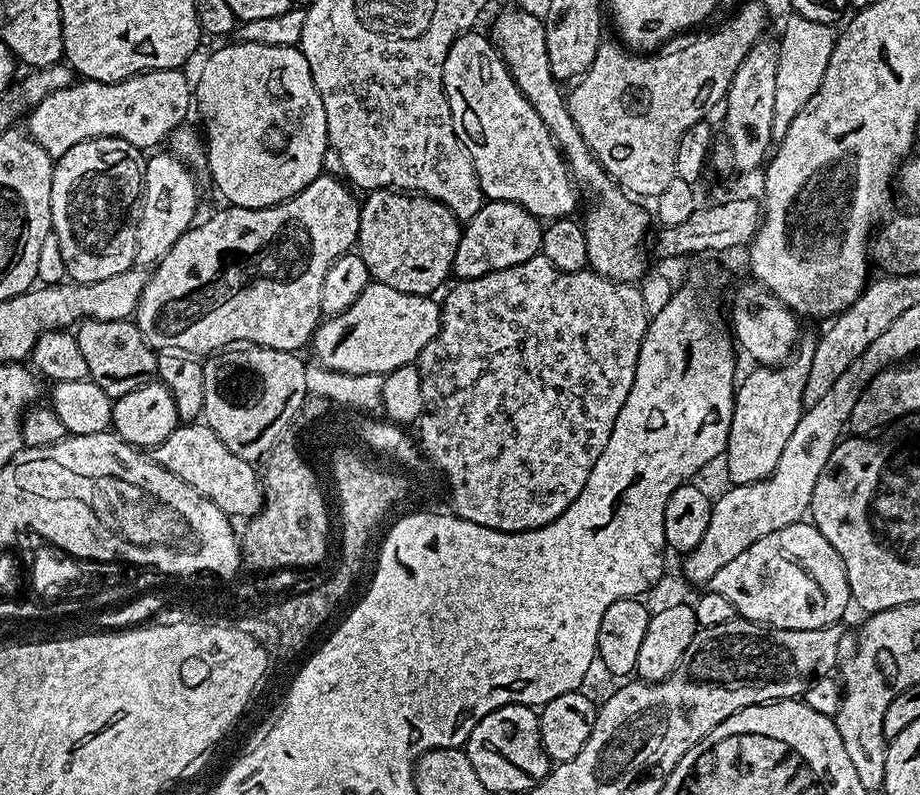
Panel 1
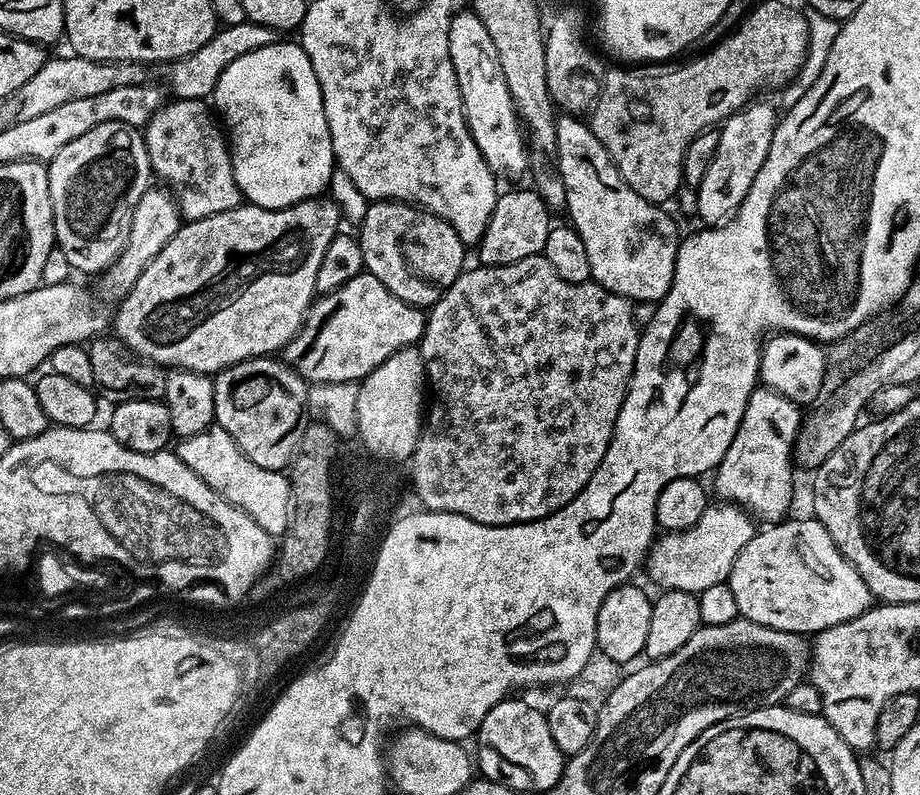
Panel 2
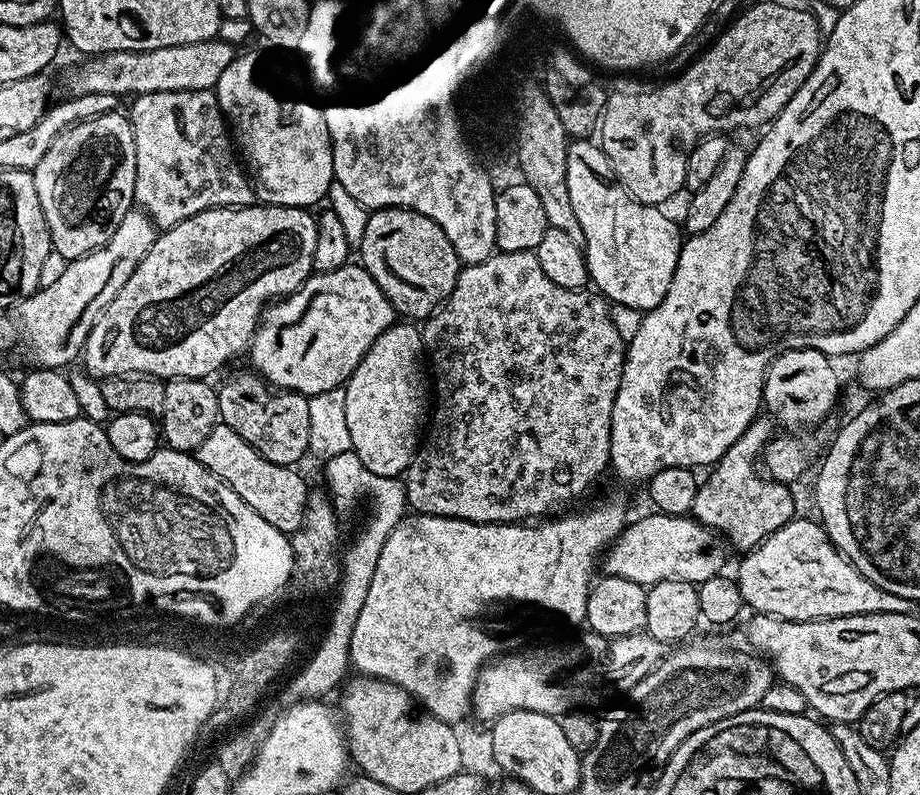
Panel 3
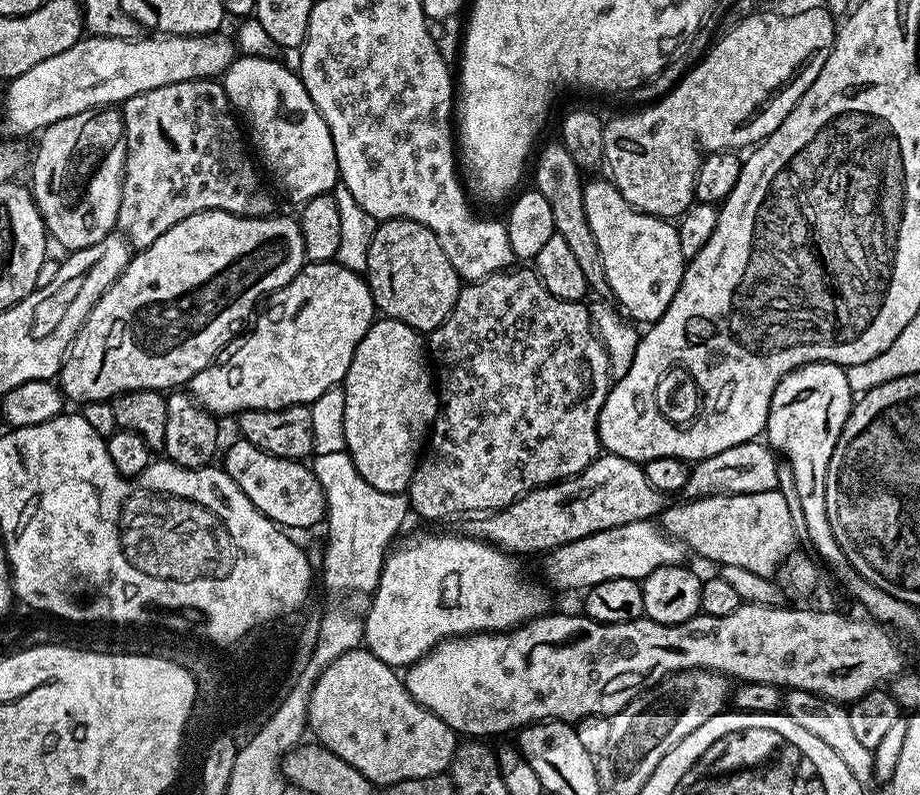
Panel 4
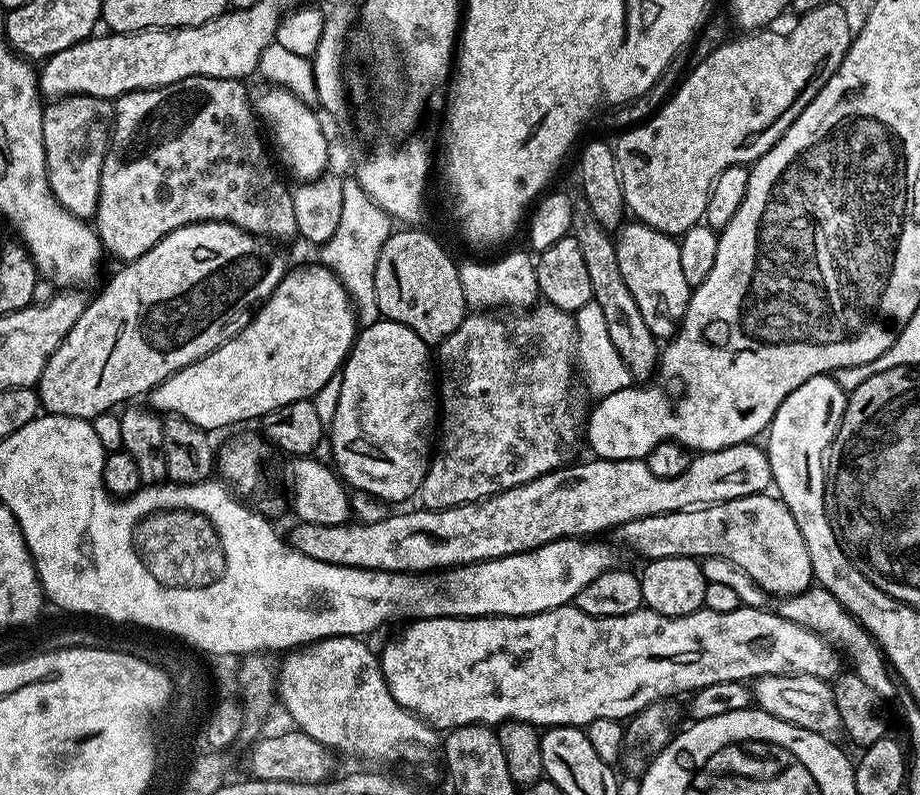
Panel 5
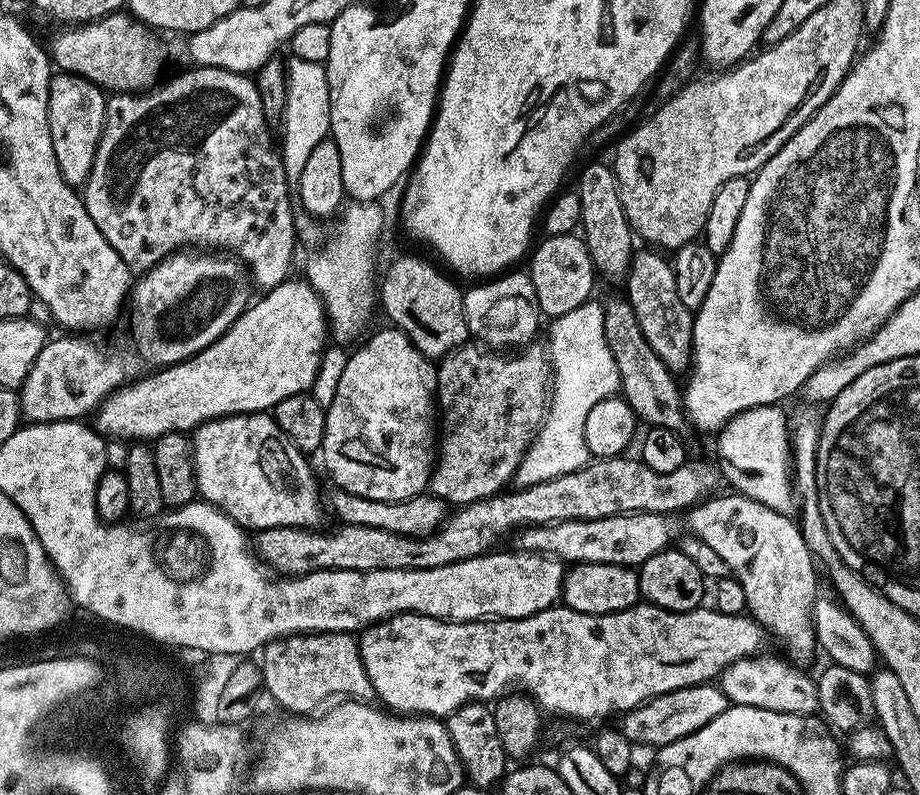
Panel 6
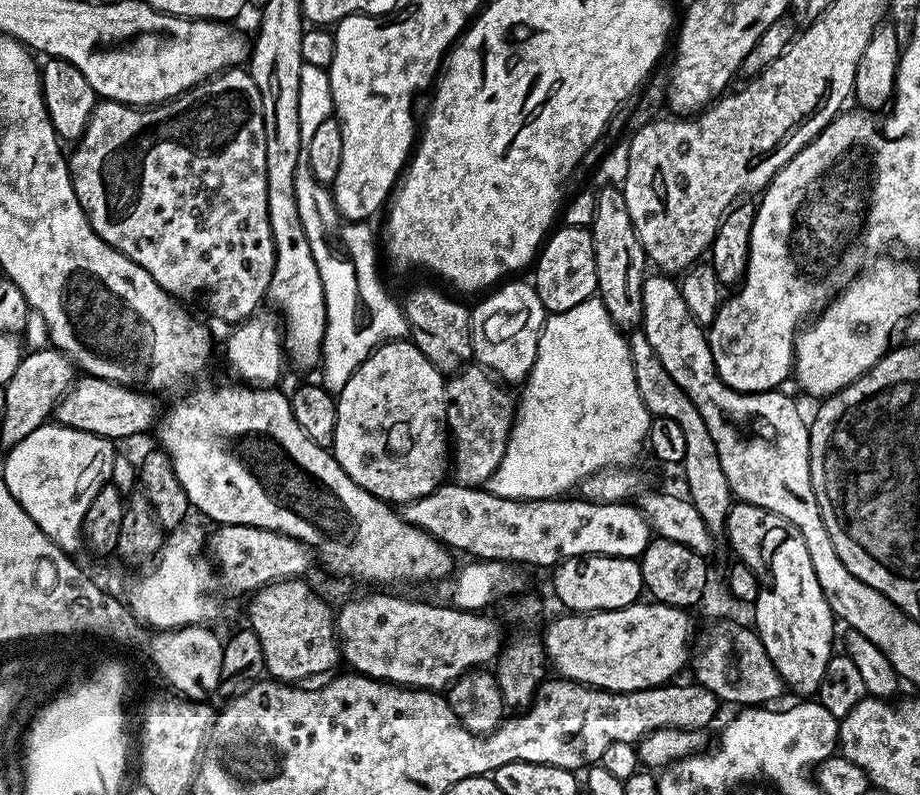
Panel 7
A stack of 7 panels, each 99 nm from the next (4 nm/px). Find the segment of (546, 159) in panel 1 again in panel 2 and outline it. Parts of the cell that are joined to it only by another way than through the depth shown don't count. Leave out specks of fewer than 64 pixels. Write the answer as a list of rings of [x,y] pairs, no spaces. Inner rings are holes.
[[[461,10],[448,22],[448,49],[462,98],[464,121],[486,162],[493,172],[508,176],[525,175],[528,167],[526,133],[521,125],[516,107],[502,78],[496,51],[490,42],[486,26],[471,10]]]

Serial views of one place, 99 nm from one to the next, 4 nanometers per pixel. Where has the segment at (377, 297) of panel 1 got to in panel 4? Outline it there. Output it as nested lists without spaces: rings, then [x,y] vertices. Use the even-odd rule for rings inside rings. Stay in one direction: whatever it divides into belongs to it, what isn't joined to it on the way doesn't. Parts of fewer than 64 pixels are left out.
[[[330,260],[305,263],[304,269],[289,284],[267,297],[267,303],[268,309],[260,317],[255,317],[256,329],[252,333],[249,331],[223,358],[198,370],[186,385],[192,397],[217,418],[235,417],[250,410],[278,410],[293,408],[295,404],[313,404],[328,388],[335,388],[343,381],[358,342],[362,342],[366,330],[378,316],[367,279],[361,273]]]

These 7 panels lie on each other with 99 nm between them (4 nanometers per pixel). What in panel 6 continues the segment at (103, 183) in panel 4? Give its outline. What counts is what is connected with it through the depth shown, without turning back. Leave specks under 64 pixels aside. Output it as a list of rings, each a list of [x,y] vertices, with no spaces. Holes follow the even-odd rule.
[[[57,71],[48,87],[48,121],[50,122],[50,138],[54,142],[54,158],[58,158],[58,170],[62,170],[62,178],[70,187],[79,189],[88,180],[90,170],[94,166],[94,154],[98,150],[100,135],[104,133],[104,109],[106,92],[99,84],[84,76],[76,76],[72,72]]]

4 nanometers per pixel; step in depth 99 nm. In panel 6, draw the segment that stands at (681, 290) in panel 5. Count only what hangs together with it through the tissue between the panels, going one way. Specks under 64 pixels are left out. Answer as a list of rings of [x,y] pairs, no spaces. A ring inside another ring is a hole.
[[[656,250],[648,251],[652,252],[637,251],[632,257],[626,281],[626,299],[632,303],[638,326],[642,326],[646,342],[650,342],[650,350],[654,350],[654,354],[666,362],[673,374],[684,374],[689,371],[692,363],[694,312],[693,309],[682,306],[682,298],[678,298],[678,282],[674,282],[674,270],[669,257]]]

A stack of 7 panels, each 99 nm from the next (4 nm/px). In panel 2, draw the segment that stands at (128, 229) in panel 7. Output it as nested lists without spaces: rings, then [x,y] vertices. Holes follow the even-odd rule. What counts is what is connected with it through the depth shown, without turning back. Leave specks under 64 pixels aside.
[[[204,100],[169,101],[161,103],[142,128],[153,177],[170,193],[185,221],[210,218],[240,207],[242,197],[234,182],[230,148],[209,105]]]

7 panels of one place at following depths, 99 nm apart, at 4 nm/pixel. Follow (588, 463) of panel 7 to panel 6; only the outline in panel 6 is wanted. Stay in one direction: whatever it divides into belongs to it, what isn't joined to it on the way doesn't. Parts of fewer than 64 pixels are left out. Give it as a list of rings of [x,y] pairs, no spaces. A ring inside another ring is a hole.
[[[589,302],[578,306],[574,310],[570,310],[570,314],[562,314],[555,317],[551,321],[552,329],[549,330],[548,336],[552,339],[550,343],[550,355],[552,357],[552,386],[550,389],[550,403],[548,405],[548,415],[544,418],[544,426],[536,434],[535,440],[532,441],[531,448],[528,449],[528,453],[524,455],[524,461],[518,466],[516,475],[514,477],[514,484],[517,489],[529,488],[530,486],[538,486],[538,482],[546,482],[550,478],[558,478],[562,474],[570,474],[574,470],[584,467],[589,463],[590,453],[587,446],[586,436],[586,416],[590,414],[590,410],[594,410],[594,406],[598,406],[598,402],[608,400],[611,396],[617,395],[620,392],[620,374],[618,372],[618,366],[614,360],[614,354],[610,350],[610,346],[606,340],[606,330],[604,329],[604,306],[600,302]]]

